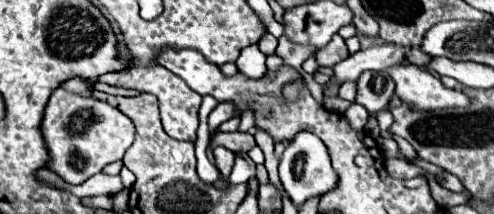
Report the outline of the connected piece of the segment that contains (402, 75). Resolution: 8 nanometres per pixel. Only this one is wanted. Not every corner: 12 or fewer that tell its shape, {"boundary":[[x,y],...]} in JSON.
{"boundary":[[418,66],[388,72],[394,94],[414,110],[472,104]]}

